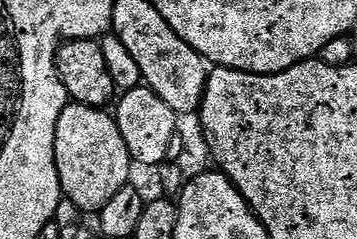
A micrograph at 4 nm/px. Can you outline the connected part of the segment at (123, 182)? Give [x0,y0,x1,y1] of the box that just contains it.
[54,103,133,213]

